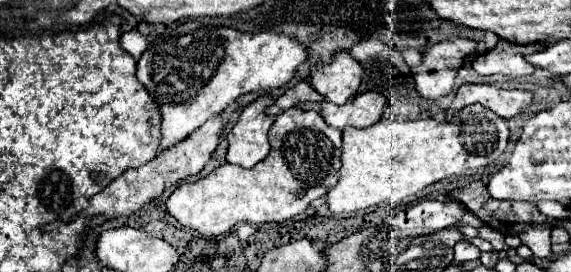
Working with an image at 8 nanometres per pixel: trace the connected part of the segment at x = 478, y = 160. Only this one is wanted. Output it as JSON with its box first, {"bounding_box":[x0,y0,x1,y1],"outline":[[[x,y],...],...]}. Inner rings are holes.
{"bounding_box":[328,103,508,213],"outline":[[[480,103],[458,111],[450,123],[438,123],[434,119],[398,123],[382,119],[366,129],[348,127],[344,129],[340,181],[328,193],[328,207],[332,213],[352,213],[378,203],[398,203],[442,179],[464,175],[464,171],[470,169],[470,159],[474,169],[496,165],[508,147],[508,135],[506,119],[494,115]],[[478,145],[482,151],[478,151]]]}

